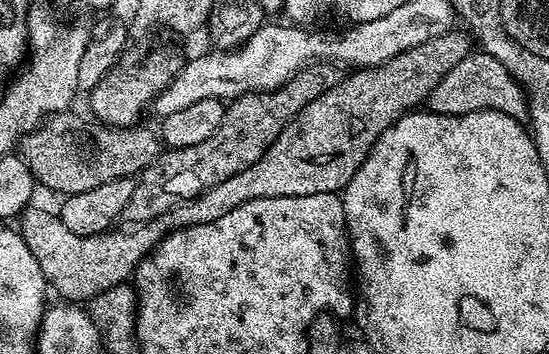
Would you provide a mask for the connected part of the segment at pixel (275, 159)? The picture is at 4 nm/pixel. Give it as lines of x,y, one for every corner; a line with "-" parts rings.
452,28
446,30
441,36
433,36
433,40
425,40
425,44
417,44
417,48
409,48
409,52
401,52
401,56
393,56
393,60
385,60
380,66
365,66
350,71
348,78
332,81
331,87
317,100
309,100
293,120
281,128
281,136
265,148
265,156
257,160
249,168
237,172
237,176
229,176
229,180
221,180
213,188
203,191
195,198
185,198
172,201
168,210
161,212
153,220
148,222
136,222
124,225
124,230
112,228
103,231
102,234
93,236
77,236
65,228
65,224
59,219
58,213
47,210
38,210
32,204
23,211
17,222
17,229
25,244
29,244
29,252
33,252
33,260
41,268
48,287
60,294
60,299
71,304
87,304
96,298
101,292
105,292
114,286
122,286
134,275
135,269
148,254
157,248
157,244
168,234
181,228
189,228
197,224
209,224
209,220
217,220
225,216
225,212
233,212
241,204
245,204
254,198
288,198
289,196
307,196
340,193
353,180
357,168
365,164
373,144
389,128
405,114
410,114
416,108
422,107
427,98
437,88
449,68
461,64
473,50
473,38
466,29

